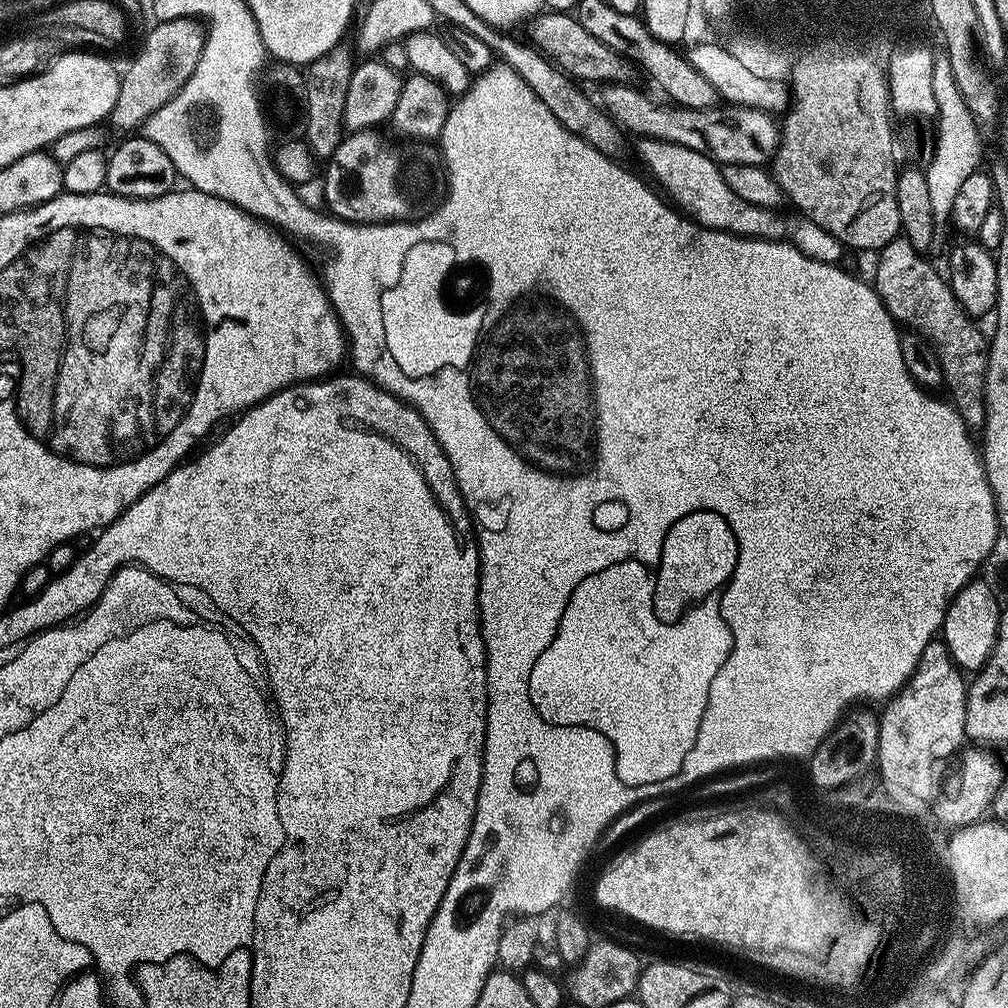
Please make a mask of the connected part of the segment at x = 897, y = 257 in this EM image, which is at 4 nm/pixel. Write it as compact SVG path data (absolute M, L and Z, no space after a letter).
M905 238L890 241L885 248L879 249L879 256L874 287L892 319L905 329L915 330L931 345L944 371L946 388L960 392L970 387L972 379L975 376L977 379L986 367L986 336L976 329L979 328L977 321L956 301L951 283L945 277L943 280Z

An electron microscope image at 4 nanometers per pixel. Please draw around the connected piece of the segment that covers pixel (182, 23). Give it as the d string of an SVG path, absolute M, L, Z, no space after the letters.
M196 18L159 21L155 25L157 28L149 30L136 57L129 62L128 69L123 69L118 102L114 102L110 117L111 124L118 128L132 128L128 130L137 129L179 94L204 54L206 28L200 24L203 23Z

